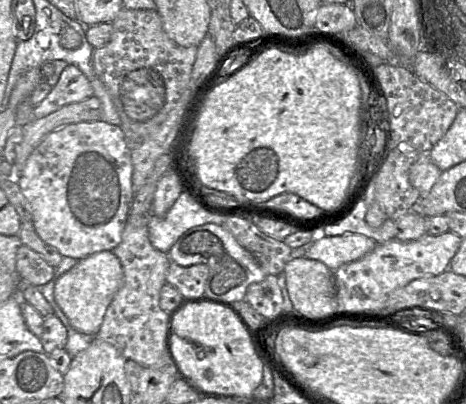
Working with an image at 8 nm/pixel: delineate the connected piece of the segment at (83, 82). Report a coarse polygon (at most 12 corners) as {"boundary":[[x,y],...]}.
{"boundary":[[68,64],[33,119],[83,101],[94,91],[85,74]]}

